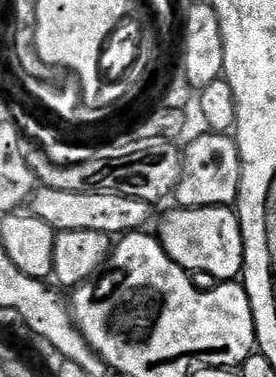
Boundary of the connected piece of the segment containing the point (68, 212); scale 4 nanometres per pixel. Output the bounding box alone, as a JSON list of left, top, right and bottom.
[30,188,153,235]

